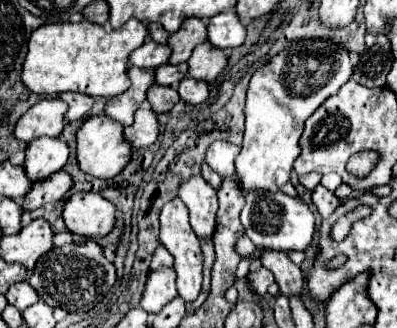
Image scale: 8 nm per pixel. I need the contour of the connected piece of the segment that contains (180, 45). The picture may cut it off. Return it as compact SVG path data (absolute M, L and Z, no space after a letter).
M189 17L183 21L181 29L169 35L167 45L171 47L171 57L169 61L173 65L187 61L189 55L193 53L193 49L205 41L205 21L197 19L197 17Z

